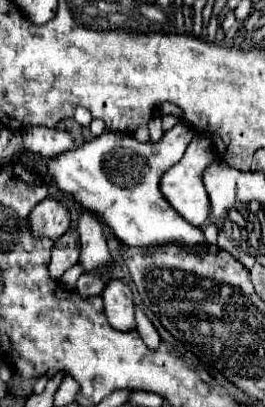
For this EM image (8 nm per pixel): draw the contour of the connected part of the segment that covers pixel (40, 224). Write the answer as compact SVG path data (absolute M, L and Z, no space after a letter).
M47 196L31 210L29 224L31 224L33 236L39 236L39 238L47 236L51 240L57 240L71 226L71 212L57 198Z

